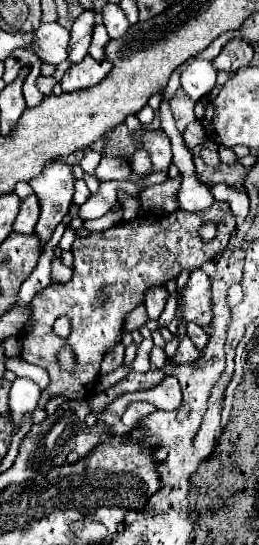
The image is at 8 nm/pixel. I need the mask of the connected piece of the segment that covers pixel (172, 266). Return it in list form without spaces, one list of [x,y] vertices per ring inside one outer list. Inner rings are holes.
[[[214,201],[214,205],[204,209],[204,211],[196,211],[196,213],[174,211],[174,213],[168,213],[168,215],[150,215],[150,217],[148,215],[138,215],[134,221],[126,221],[120,227],[112,227],[104,233],[94,233],[88,239],[78,237],[72,245],[74,247],[74,251],[72,251],[72,255],[74,255],[74,275],[72,275],[72,279],[68,283],[62,283],[62,285],[48,285],[40,293],[36,293],[36,297],[30,303],[30,319],[28,319],[32,329],[22,335],[22,359],[26,363],[44,367],[50,373],[50,385],[48,385],[46,391],[42,391],[40,407],[44,407],[50,401],[50,397],[54,399],[58,395],[64,395],[66,399],[84,399],[84,397],[92,395],[94,389],[96,389],[98,377],[100,377],[100,361],[122,339],[120,329],[124,325],[124,317],[134,307],[144,303],[144,295],[146,295],[148,289],[164,287],[168,281],[176,279],[182,271],[194,271],[194,269],[202,267],[206,261],[214,261],[218,255],[222,255],[228,247],[230,235],[234,233],[234,225],[236,223],[234,223],[234,217],[232,217],[230,209],[222,207],[222,201]],[[206,219],[216,219],[220,223],[218,225],[218,235],[210,243],[204,243],[196,233],[198,227],[202,225],[202,221],[206,221]],[[100,287],[104,287],[104,291],[108,293],[108,303],[106,305],[100,305],[96,301],[96,293],[98,293]],[[62,315],[68,315],[70,325],[72,325],[70,335],[66,339],[58,339],[52,333],[54,321]],[[66,343],[70,343],[74,347],[74,353],[76,353],[74,373],[66,373],[56,365],[56,353]]]

